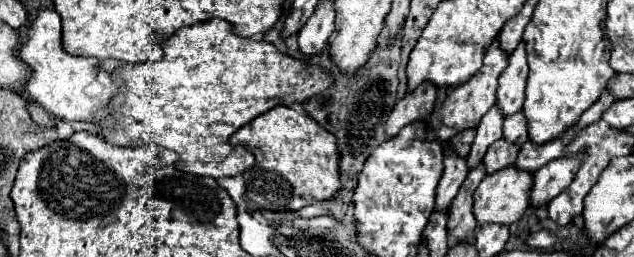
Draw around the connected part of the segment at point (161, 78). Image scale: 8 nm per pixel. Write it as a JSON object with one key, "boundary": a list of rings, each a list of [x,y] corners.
{"boundary":[[[209,20],[195,26],[179,28],[161,44],[163,60],[123,64],[121,68],[113,70],[111,78],[119,86],[119,90],[111,98],[111,114],[95,122],[99,128],[97,134],[113,146],[157,144],[175,150],[179,154],[175,168],[189,174],[223,178],[237,176],[249,170],[255,164],[255,158],[251,158],[249,150],[243,150],[241,146],[231,146],[229,138],[243,124],[251,122],[277,104],[305,102],[311,96],[321,94],[325,88],[331,86],[333,78],[317,66],[307,66],[297,58],[281,54],[273,44],[265,40],[249,40],[231,34],[229,28],[231,26],[227,26],[227,22],[223,20]]]}

